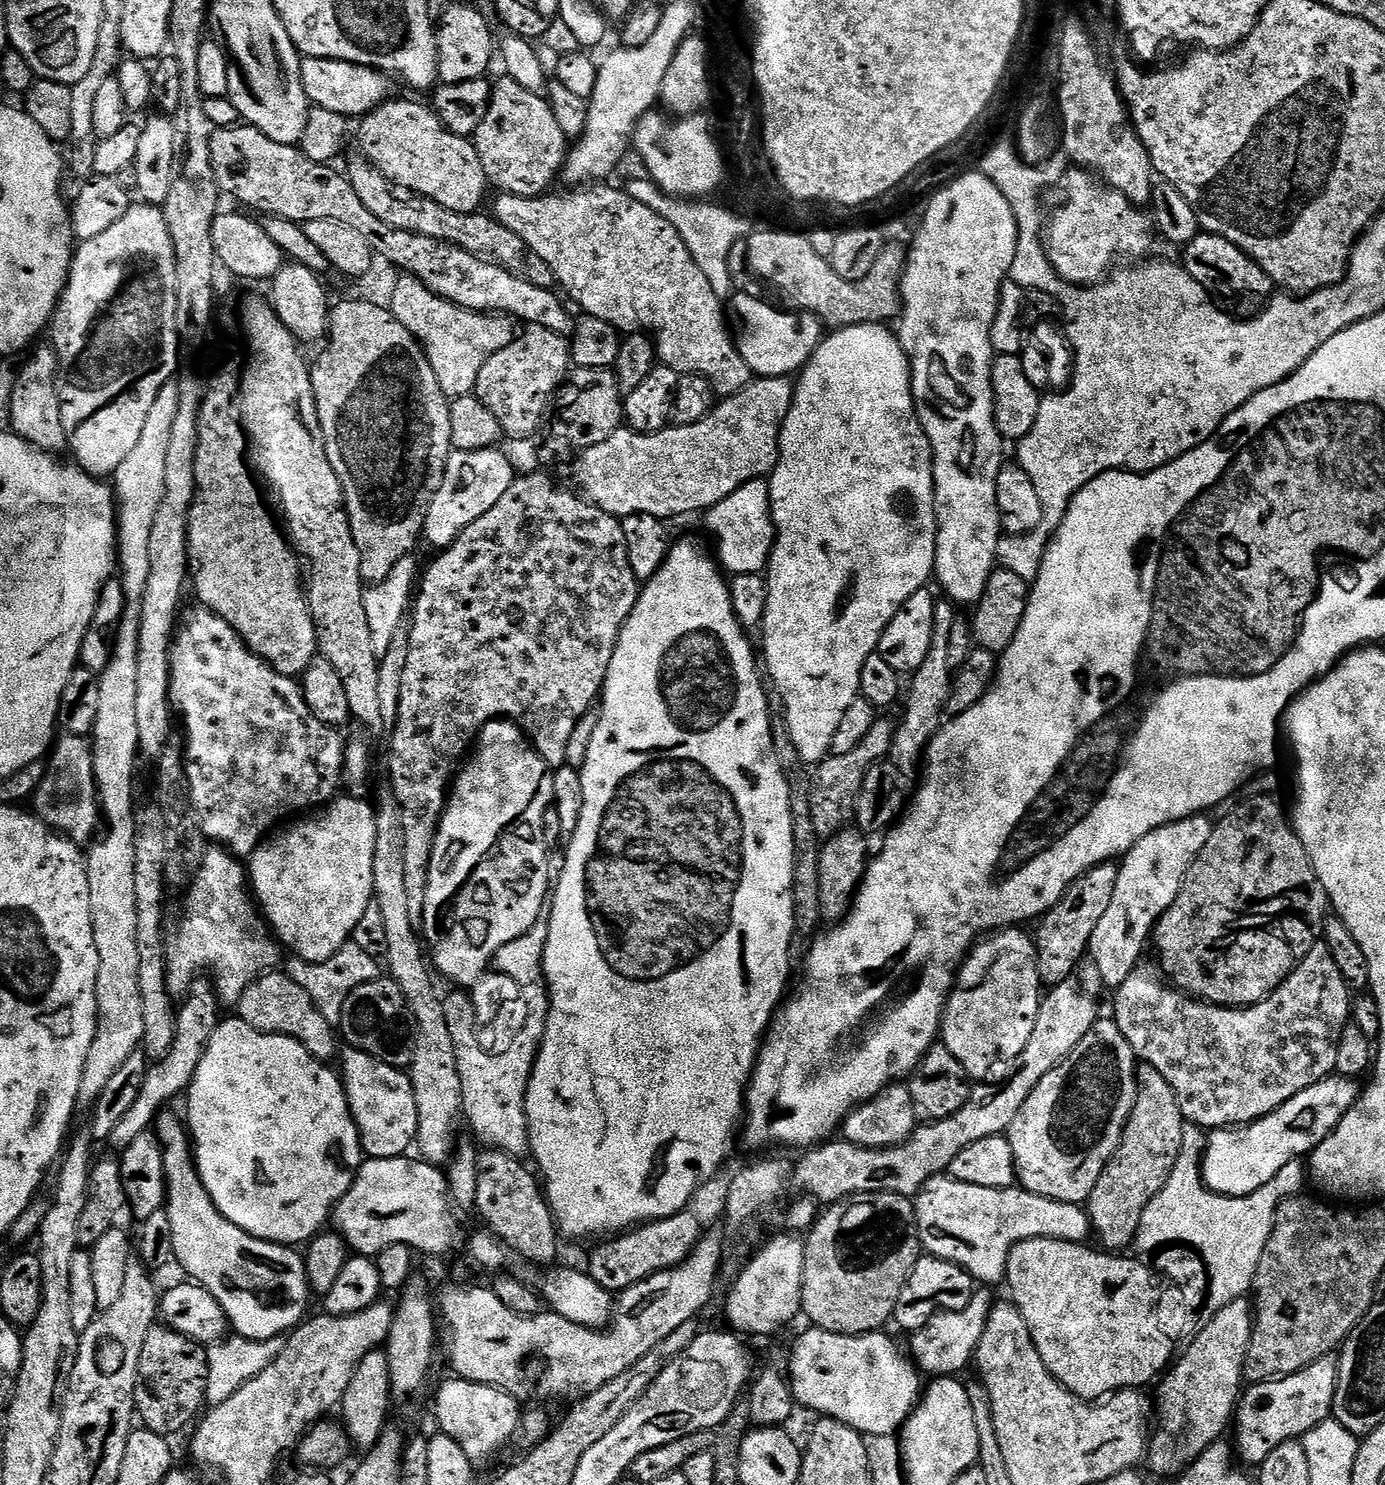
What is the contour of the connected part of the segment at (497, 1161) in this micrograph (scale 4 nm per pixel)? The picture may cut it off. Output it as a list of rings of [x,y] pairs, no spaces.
[[[481,1151],[476,1158],[480,1173],[475,1211],[480,1211],[481,1218],[488,1223],[485,1224],[487,1231],[503,1240],[515,1255],[517,1252],[522,1259],[529,1260],[532,1264],[555,1265],[558,1229],[537,1173],[531,1167],[528,1169],[523,1164],[523,1159],[514,1157],[509,1152],[487,1151]]]

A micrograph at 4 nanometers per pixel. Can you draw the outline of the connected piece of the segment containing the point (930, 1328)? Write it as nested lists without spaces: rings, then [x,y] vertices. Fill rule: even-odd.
[[[977,1287],[973,1291],[970,1302],[963,1310],[940,1312],[934,1318],[930,1318],[930,1322],[926,1322],[926,1326],[922,1326],[917,1332],[913,1332],[907,1337],[909,1348],[907,1348],[907,1351],[910,1353],[917,1369],[925,1377],[959,1377],[962,1374],[960,1372],[973,1367],[978,1342],[982,1342],[986,1322],[990,1318],[994,1307],[992,1292],[991,1287]]]

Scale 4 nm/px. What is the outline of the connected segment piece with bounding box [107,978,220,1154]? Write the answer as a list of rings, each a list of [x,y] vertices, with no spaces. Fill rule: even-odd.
[[[206,978],[196,979],[189,988],[188,994],[189,996],[183,1001],[184,1006],[182,1004],[177,1011],[174,1046],[170,1048],[166,1058],[155,1061],[149,1067],[137,1101],[130,1106],[129,1113],[122,1118],[121,1122],[118,1122],[113,1133],[110,1134],[107,1143],[117,1151],[115,1153],[122,1154],[129,1148],[130,1143],[138,1138],[138,1135],[149,1131],[162,1110],[160,1108],[179,1093],[180,1095],[185,1093],[192,1082],[193,1075],[197,1072],[198,1064],[204,1054],[204,1046],[208,1044],[220,1021],[220,1014],[218,1014],[220,999],[215,993],[213,983]]]

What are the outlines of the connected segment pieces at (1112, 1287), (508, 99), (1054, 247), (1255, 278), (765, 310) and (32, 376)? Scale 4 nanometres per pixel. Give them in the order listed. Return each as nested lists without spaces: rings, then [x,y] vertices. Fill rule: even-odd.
[[[1030,1238],[1026,1242],[1018,1242],[1010,1250],[1008,1259],[1008,1275],[1006,1277],[1006,1289],[1010,1295],[1011,1303],[1026,1318],[1026,1326],[1034,1338],[1034,1346],[1038,1354],[1042,1354],[1042,1362],[1046,1362],[1046,1370],[1054,1374],[1054,1378],[1066,1390],[1070,1390],[1079,1400],[1100,1402],[1105,1398],[1125,1390],[1144,1390],[1147,1384],[1159,1381],[1165,1375],[1166,1369],[1173,1363],[1168,1356],[1168,1340],[1156,1332],[1156,1324],[1152,1324],[1152,1280],[1148,1280],[1147,1263],[1139,1264],[1136,1260],[1127,1260],[1127,1255],[1113,1254],[1107,1250],[1097,1250],[1095,1247],[1088,1248],[1087,1243],[1075,1244],[1074,1242],[1062,1242],[1054,1238]]]
[[[501,78],[492,84],[492,101],[486,110],[486,118],[482,118],[482,126],[478,126],[474,137],[478,150],[478,158],[482,158],[482,166],[488,175],[488,183],[493,189],[510,196],[527,196],[535,198],[545,195],[548,188],[561,175],[570,148],[570,141],[562,134],[562,126],[558,126],[558,118],[554,118],[554,110],[547,99],[537,92],[523,89],[518,82]]]
[[[1087,170],[1072,171],[1076,172],[1070,173],[1064,184],[1064,205],[1050,216],[1046,224],[1048,261],[1054,266],[1060,279],[1068,284],[1091,286],[1105,279],[1117,262],[1140,262],[1151,257],[1152,247],[1155,246],[1156,240],[1158,241],[1151,215],[1131,204],[1121,192],[1109,188],[1103,179],[1097,178],[1093,173]]]
[[[1201,234],[1195,236],[1189,244],[1183,245],[1182,252],[1182,266],[1190,274],[1190,278],[1194,278],[1194,282],[1198,282],[1198,286],[1202,286],[1202,290],[1206,290],[1213,301],[1219,302],[1223,311],[1233,317],[1246,321],[1259,316],[1268,307],[1268,301],[1273,299],[1274,285],[1266,270],[1262,270],[1258,262],[1254,262],[1238,246],[1234,246],[1234,242],[1221,236]]]
[[[752,296],[737,298],[736,316],[744,323],[744,337],[739,337],[738,347],[742,358],[752,367],[757,377],[791,377],[799,373],[812,357],[813,350],[820,345],[822,339],[820,321],[815,316],[797,315],[795,311],[792,312],[779,312],[768,304],[759,304]]]
[[[51,346],[33,347],[30,355],[32,357],[25,362],[24,369],[16,372],[16,385],[10,402],[10,428],[27,444],[32,444],[41,452],[60,454],[60,451],[68,448],[60,409],[60,360],[56,356],[56,349]]]

